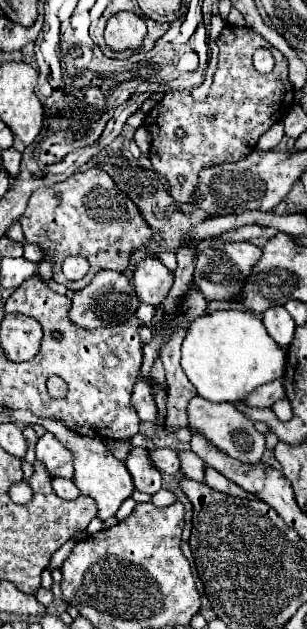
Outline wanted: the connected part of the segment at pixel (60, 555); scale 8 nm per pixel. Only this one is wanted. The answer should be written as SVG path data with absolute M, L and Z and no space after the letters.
M69 539L61 548L59 548L51 558L48 569L50 571L60 568L65 559L71 554L71 549L77 545L75 539Z

